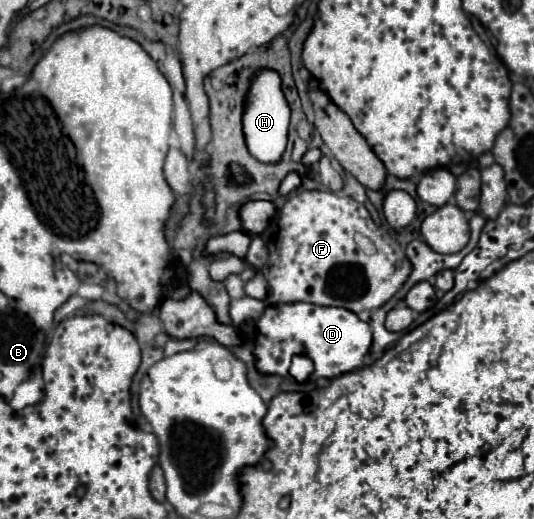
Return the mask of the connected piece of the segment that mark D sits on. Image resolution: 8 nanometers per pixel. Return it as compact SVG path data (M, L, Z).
M310 302L268 304L264 314L258 320L258 338L256 338L256 346L252 354L256 358L256 370L260 374L278 374L286 378L288 368L290 368L290 356L294 356L296 352L304 352L314 362L314 378L338 378L362 366L362 358L368 354L370 344L372 344L370 326L346 308L324 308Z

